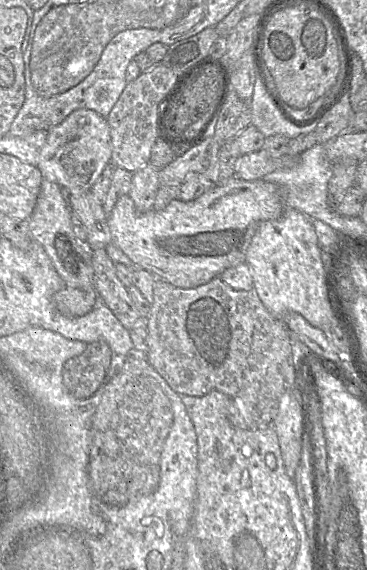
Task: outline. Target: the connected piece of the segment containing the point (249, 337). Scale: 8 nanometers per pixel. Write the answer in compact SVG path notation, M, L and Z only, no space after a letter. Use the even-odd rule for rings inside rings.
M219 277L196 288L183 289L156 279L153 302L145 319L147 327L146 360L180 396L201 397L212 391L242 402L252 419L252 428L270 427L277 415L282 395L296 384L300 354L309 350L297 343L282 319L276 319L252 290L234 290Z

